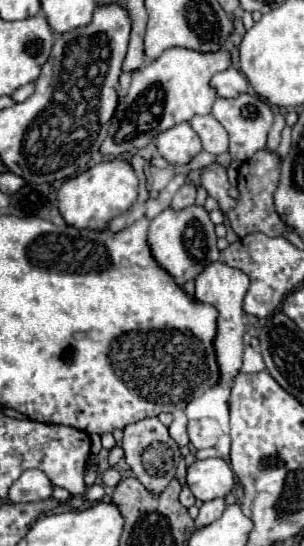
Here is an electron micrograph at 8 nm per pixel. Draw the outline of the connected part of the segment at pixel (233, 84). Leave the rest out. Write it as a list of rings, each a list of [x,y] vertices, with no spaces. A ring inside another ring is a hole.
[[[230,67],[230,69],[222,71],[222,73],[216,73],[212,77],[210,85],[214,85],[218,97],[226,97],[226,99],[228,97],[238,97],[238,95],[246,93],[246,89],[248,89],[246,77],[234,67]]]

